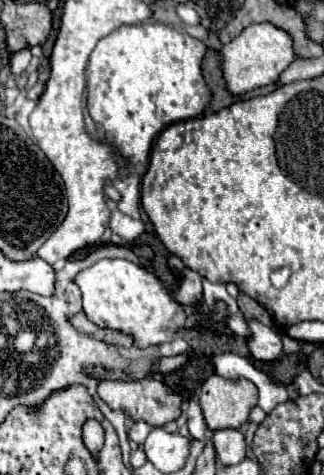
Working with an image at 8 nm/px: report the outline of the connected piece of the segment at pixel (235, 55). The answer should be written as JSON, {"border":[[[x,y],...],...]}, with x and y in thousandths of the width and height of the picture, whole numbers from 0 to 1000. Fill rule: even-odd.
{"border":[[[787,48],[756,57],[738,78],[725,78],[682,103],[682,112],[688,112],[688,162],[701,171],[707,192],[725,200],[849,175],[867,149],[880,149],[910,124],[904,82],[892,82],[886,65],[843,57],[843,48]]]}

